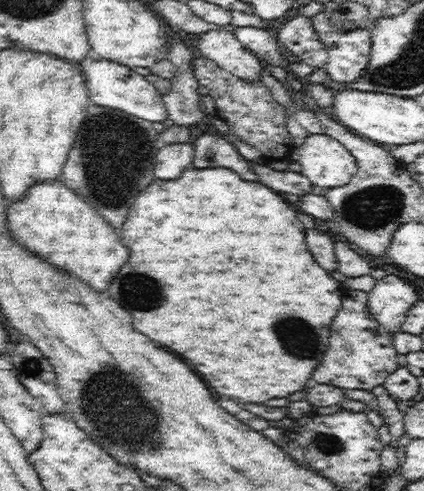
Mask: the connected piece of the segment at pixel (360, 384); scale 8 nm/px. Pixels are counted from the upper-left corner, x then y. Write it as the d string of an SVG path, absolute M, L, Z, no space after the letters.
M343 286L342 308L331 322L329 350L323 362L313 372L313 380L319 384L333 385L345 390L373 390L382 385L389 374L393 374L397 363L397 349L387 329L383 329L368 309L369 294Z

